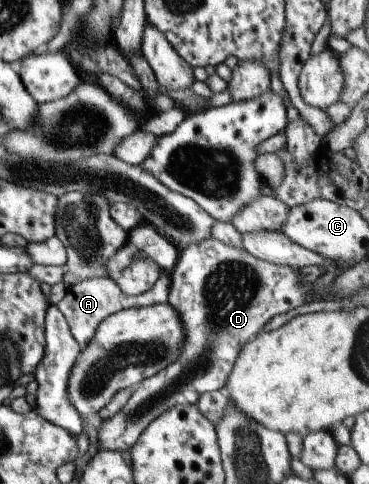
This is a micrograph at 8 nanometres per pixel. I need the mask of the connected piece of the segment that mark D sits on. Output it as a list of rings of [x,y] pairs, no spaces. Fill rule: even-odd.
[[[208,238],[200,244],[192,244],[181,251],[170,275],[168,303],[180,314],[180,320],[184,324],[184,336],[186,336],[182,344],[182,352],[166,368],[135,386],[130,400],[112,418],[102,419],[96,423],[98,451],[130,450],[150,422],[154,422],[173,406],[197,405],[202,394],[221,391],[246,342],[254,340],[274,316],[296,310],[308,300],[318,302],[328,298],[330,294],[336,296],[332,286],[320,292],[314,292],[314,285],[304,284],[302,276],[295,268],[264,262],[252,256],[246,249],[228,246],[214,238]]]

